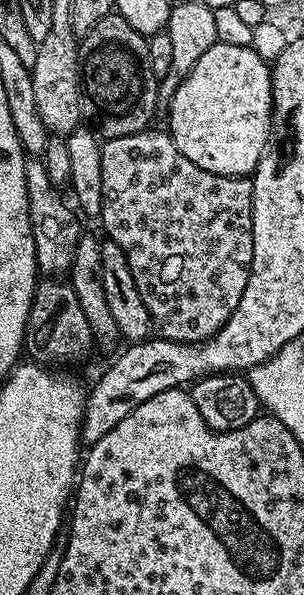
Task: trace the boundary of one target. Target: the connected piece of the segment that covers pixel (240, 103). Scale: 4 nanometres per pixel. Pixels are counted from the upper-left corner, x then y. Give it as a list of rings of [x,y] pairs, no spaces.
[[[234,42],[214,44],[212,50],[207,50],[200,62],[192,66],[174,97],[168,101],[168,134],[174,139],[176,150],[180,150],[188,162],[196,162],[200,170],[221,176],[249,177],[266,153],[274,123],[274,81],[271,65],[268,60],[266,64],[265,58],[256,49],[254,46],[238,46]]]

